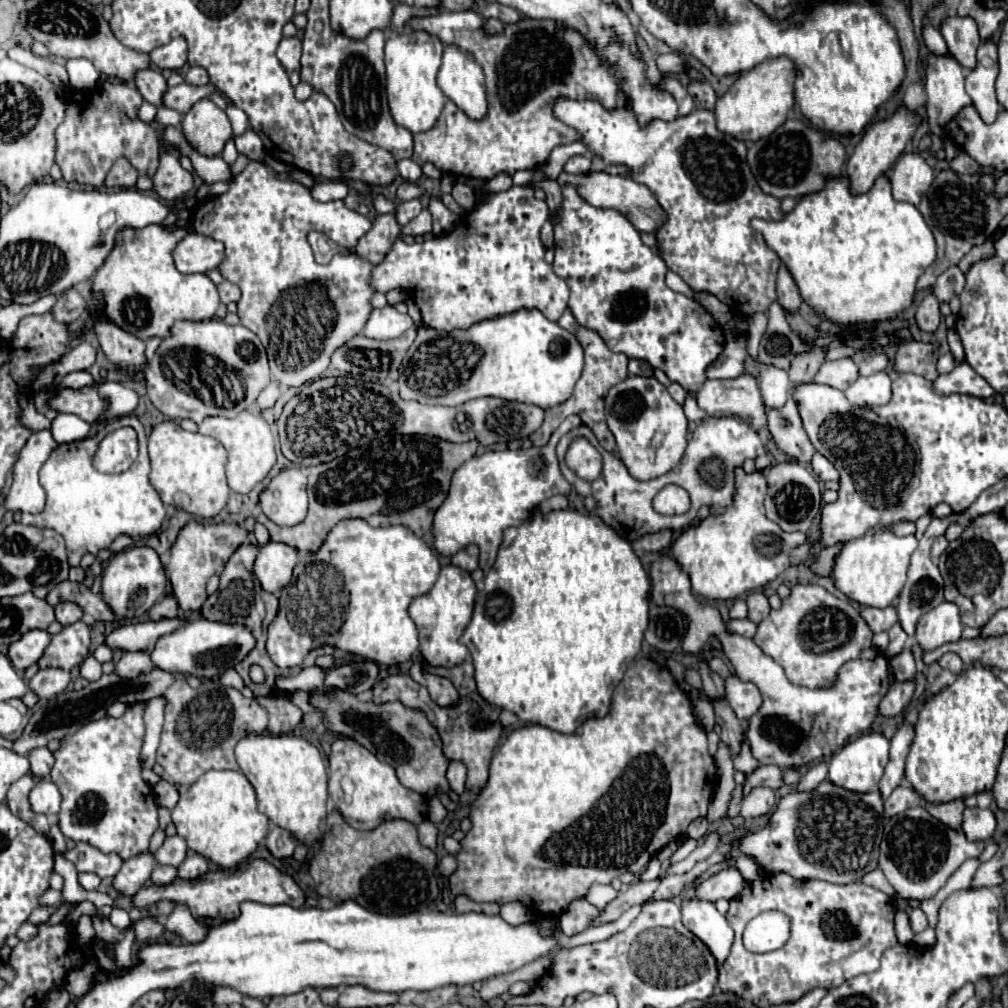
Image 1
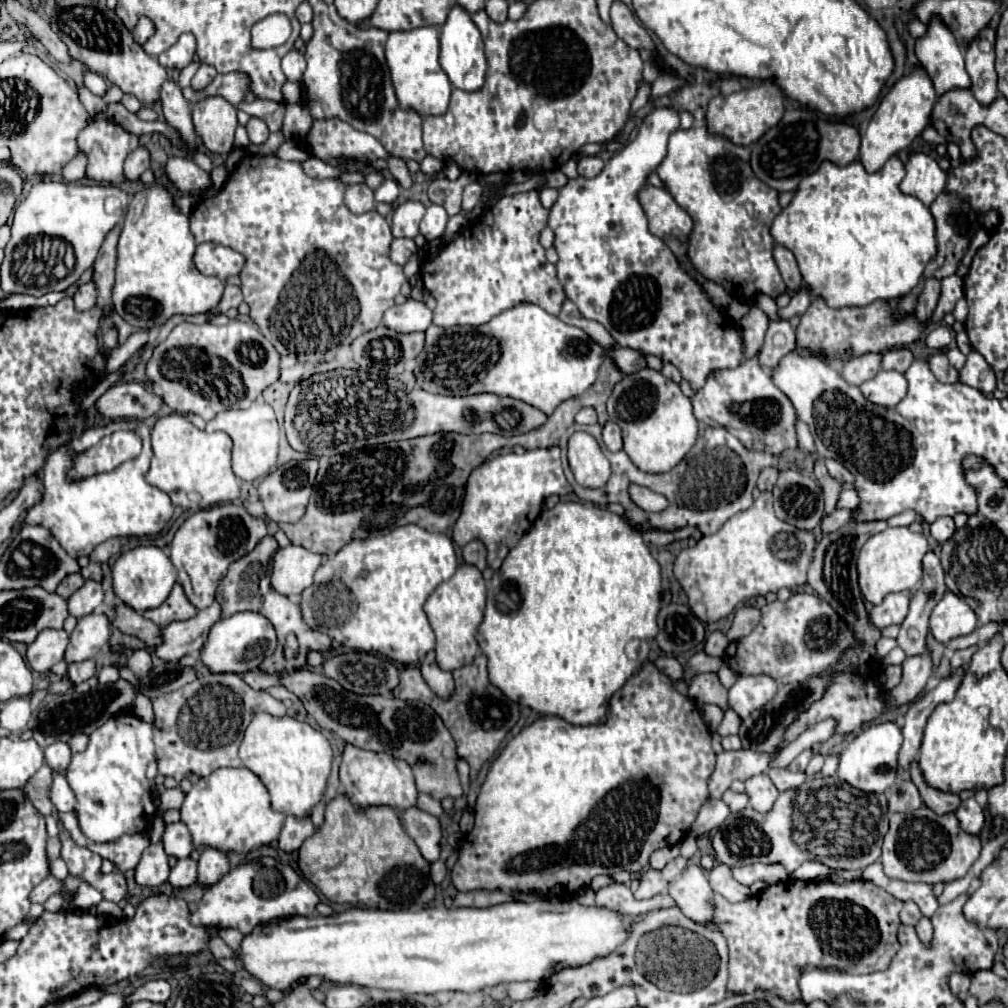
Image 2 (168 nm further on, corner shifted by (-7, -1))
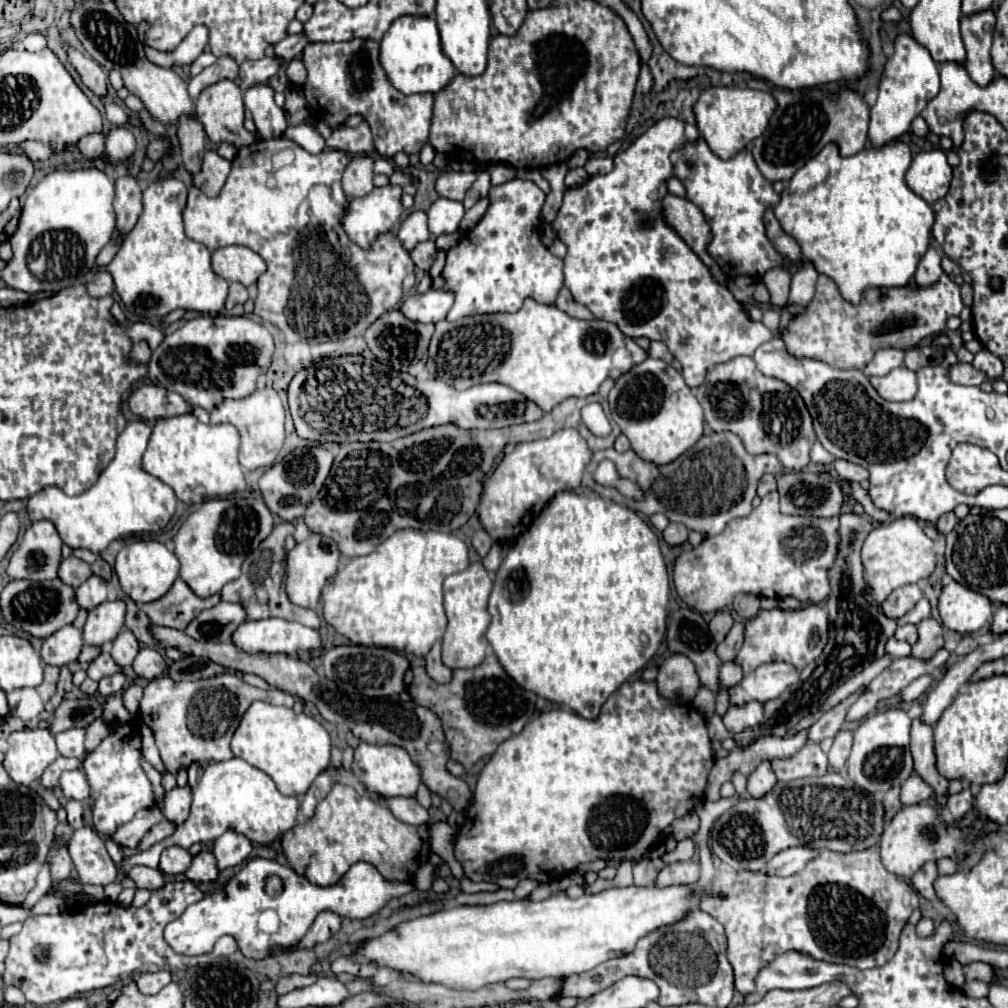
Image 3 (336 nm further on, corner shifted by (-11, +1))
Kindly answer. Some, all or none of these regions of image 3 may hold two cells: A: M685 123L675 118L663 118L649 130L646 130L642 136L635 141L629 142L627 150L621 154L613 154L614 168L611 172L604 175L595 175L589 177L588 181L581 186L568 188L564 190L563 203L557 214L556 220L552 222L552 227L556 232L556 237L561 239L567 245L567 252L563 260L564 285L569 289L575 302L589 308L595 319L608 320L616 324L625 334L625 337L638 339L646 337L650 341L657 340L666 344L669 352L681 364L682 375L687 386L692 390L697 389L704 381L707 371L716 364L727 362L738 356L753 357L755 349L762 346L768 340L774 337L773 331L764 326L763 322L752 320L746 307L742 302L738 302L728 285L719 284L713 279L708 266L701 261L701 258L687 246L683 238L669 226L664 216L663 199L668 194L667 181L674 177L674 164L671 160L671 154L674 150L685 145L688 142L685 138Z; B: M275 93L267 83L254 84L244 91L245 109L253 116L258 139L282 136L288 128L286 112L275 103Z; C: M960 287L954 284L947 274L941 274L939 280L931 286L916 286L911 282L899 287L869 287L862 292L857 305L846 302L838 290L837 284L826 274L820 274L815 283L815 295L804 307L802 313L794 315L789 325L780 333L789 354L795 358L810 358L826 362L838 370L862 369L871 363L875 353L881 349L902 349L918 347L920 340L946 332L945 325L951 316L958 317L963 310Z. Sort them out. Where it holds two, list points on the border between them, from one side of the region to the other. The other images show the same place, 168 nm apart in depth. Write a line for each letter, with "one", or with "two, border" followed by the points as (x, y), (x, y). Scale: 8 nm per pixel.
A: one
B: one
C: one

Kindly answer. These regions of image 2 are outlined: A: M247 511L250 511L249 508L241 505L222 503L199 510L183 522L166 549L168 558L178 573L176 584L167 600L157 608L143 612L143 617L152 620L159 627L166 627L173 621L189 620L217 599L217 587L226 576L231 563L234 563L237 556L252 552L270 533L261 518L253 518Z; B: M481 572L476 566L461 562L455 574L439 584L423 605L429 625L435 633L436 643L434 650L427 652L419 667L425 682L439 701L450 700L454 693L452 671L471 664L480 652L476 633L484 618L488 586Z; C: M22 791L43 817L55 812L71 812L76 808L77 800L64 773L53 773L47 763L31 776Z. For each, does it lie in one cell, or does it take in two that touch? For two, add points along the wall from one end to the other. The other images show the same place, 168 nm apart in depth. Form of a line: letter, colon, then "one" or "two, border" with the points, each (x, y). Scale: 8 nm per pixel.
A: two, border (176, 583), (182, 587), (186, 597), (197, 611)
B: two, border (434, 650), (436, 663), (441, 668), (451, 671)
C: two, border (54, 773), (51, 776), (49, 798), (55, 811)

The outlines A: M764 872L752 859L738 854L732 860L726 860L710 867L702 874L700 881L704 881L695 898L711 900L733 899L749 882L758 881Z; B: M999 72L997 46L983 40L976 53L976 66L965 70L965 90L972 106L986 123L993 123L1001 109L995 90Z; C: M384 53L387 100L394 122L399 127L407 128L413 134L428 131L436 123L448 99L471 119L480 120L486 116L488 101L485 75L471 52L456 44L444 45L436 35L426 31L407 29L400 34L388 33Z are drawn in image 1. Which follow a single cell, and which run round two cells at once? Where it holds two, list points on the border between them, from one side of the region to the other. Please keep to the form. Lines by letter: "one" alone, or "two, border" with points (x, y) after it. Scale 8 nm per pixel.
A: two, border (703, 880), (722, 867), (732, 865), (749, 881)
B: one
C: two, border (445, 45), (436, 74), (436, 84), (447, 99)

